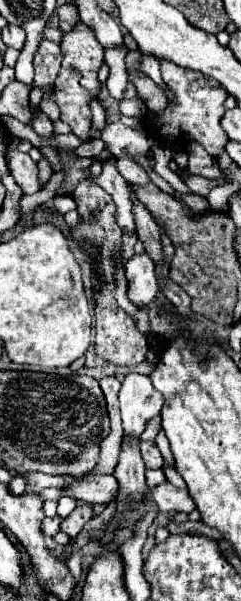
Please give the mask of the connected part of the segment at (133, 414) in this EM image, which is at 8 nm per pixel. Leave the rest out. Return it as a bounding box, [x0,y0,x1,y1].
[120,374,164,436]

